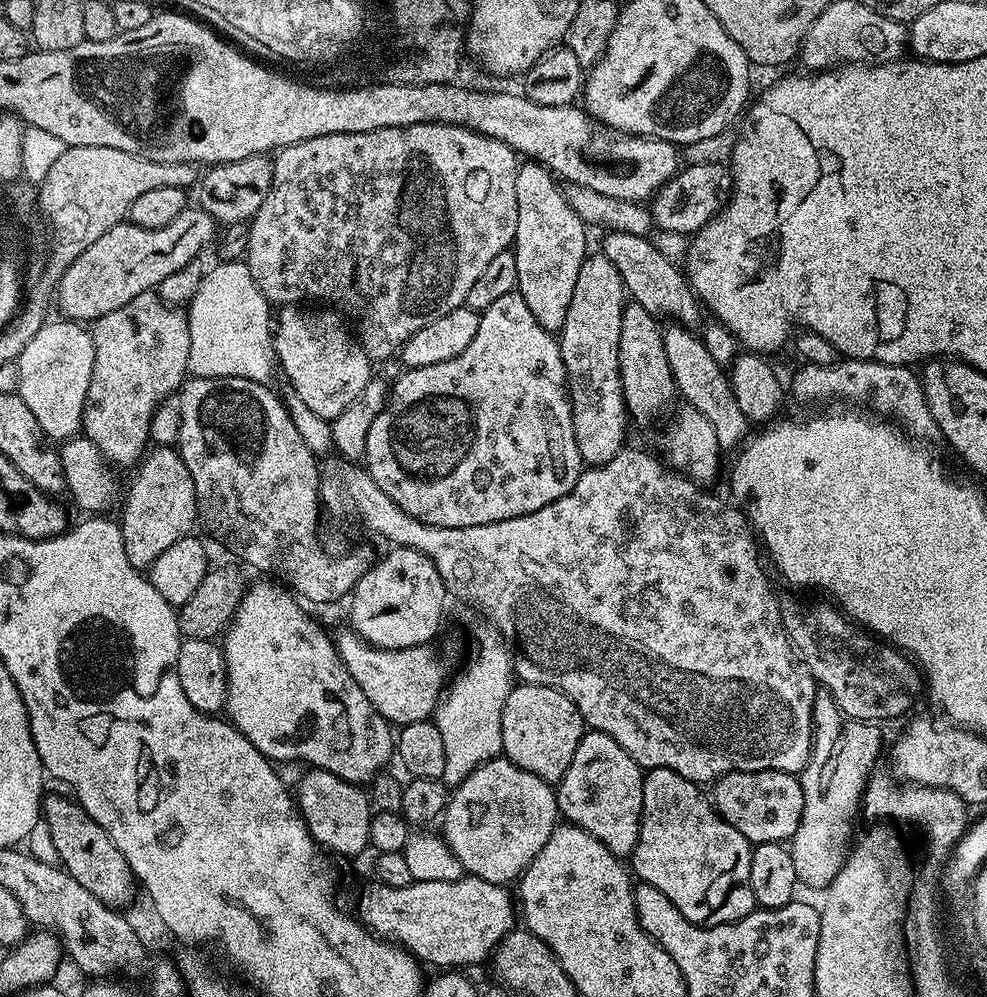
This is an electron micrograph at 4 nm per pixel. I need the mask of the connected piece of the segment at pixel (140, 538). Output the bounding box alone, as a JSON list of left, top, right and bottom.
[118,446,197,570]

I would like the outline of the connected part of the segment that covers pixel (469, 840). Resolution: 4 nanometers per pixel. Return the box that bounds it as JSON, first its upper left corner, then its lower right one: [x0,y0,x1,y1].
[440,756,559,886]

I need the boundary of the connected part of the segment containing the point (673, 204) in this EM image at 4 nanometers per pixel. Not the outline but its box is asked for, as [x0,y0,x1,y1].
[652,165,732,237]

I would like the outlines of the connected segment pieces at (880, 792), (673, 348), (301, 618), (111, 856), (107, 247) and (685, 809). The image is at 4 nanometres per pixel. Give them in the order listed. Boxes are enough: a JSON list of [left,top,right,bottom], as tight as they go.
[[862,771,970,862],[663,322,750,446],[222,583,393,786],[42,795,138,909],[54,206,217,322],[630,768,757,924]]

